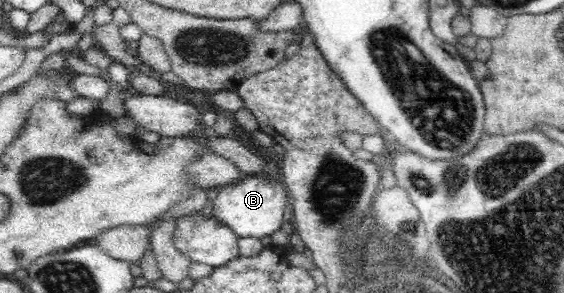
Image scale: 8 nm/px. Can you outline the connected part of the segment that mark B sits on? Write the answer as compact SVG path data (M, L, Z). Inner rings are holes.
M267 174L248 175L239 182L219 188L214 200L214 217L223 225L227 225L239 239L245 237L260 239L281 228L288 192L280 183L271 182L267 178Z

